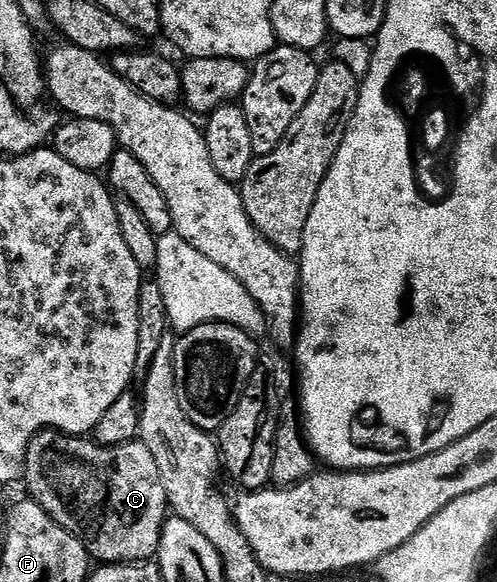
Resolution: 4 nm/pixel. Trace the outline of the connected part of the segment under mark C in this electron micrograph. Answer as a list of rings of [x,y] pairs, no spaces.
[[[43,430],[28,444],[24,483],[30,489],[29,497],[44,508],[44,512],[48,512],[60,528],[79,538],[91,559],[102,564],[149,563],[158,553],[162,526],[168,517],[168,503],[160,470],[156,468],[156,462],[145,444],[135,440],[119,446],[99,446],[93,440],[74,436],[65,446],[62,442],[54,442],[54,438],[55,431]]]

